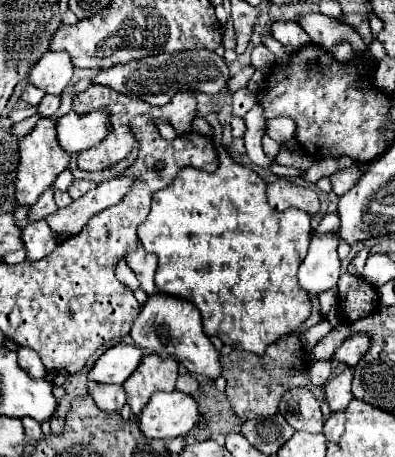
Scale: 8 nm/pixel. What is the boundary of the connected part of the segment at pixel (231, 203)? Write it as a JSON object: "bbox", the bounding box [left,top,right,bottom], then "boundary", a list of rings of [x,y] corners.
{"bbox":[138,145,312,355],"boundary":[[[218,145],[218,155],[220,155],[220,167],[218,167],[218,171],[208,173],[208,171],[202,171],[202,169],[184,167],[176,175],[174,183],[170,183],[166,189],[154,193],[150,215],[140,225],[138,237],[140,237],[142,247],[148,253],[154,253],[158,257],[156,287],[158,287],[160,293],[170,295],[170,297],[178,297],[178,299],[186,299],[186,301],[194,303],[198,307],[200,315],[202,315],[202,327],[204,327],[204,333],[208,337],[216,335],[224,345],[230,345],[234,349],[244,349],[244,351],[250,351],[250,353],[256,353],[256,355],[264,355],[264,351],[266,351],[268,345],[276,343],[276,339],[280,339],[280,337],[284,337],[288,333],[294,333],[310,317],[310,313],[312,313],[310,295],[300,287],[298,277],[296,277],[298,267],[304,261],[306,251],[308,251],[308,245],[310,245],[310,215],[306,211],[300,211],[300,209],[286,209],[286,211],[272,209],[268,205],[268,201],[266,201],[266,183],[264,183],[264,179],[260,175],[256,175],[252,169],[234,163],[228,157],[228,153],[224,151],[222,145]]]}

